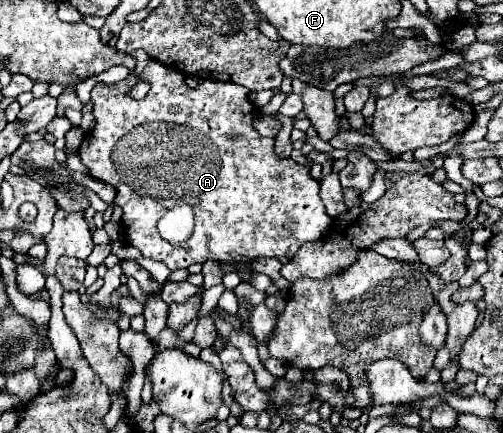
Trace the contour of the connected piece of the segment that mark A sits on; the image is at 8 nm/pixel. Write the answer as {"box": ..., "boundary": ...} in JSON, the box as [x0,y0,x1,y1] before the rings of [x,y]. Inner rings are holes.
{"box":[79,49,331,271],"boundary":[[[137,49],[131,53],[135,59],[137,59],[137,69],[121,83],[117,85],[105,85],[105,83],[97,83],[91,91],[91,101],[93,101],[93,115],[97,119],[97,125],[95,129],[85,135],[81,147],[79,147],[79,153],[81,153],[81,161],[91,169],[91,175],[103,183],[109,183],[117,189],[117,197],[115,197],[115,203],[123,209],[123,227],[125,227],[125,241],[133,247],[137,247],[143,257],[149,257],[149,259],[155,259],[155,261],[161,261],[165,263],[171,271],[175,269],[187,269],[189,265],[193,263],[205,263],[205,261],[221,261],[221,263],[229,263],[229,265],[241,265],[241,263],[251,263],[253,259],[257,257],[287,257],[291,259],[295,255],[295,251],[299,251],[299,247],[307,241],[313,241],[313,239],[319,239],[331,225],[331,217],[325,213],[325,205],[323,201],[319,199],[319,183],[309,175],[309,167],[305,165],[299,165],[295,163],[293,159],[279,159],[275,155],[275,139],[271,137],[261,137],[255,127],[253,127],[253,117],[255,117],[255,109],[253,105],[249,105],[249,99],[247,99],[247,89],[245,87],[239,87],[235,83],[225,83],[225,81],[203,81],[199,83],[195,89],[191,89],[187,83],[185,83],[185,75],[175,71],[173,67],[167,67],[159,61],[155,61],[153,57],[149,57],[143,49]],[[137,77],[145,79],[151,83],[151,91],[147,93],[145,99],[141,101],[135,101],[131,97],[127,97],[127,91],[131,87],[131,81],[135,81]],[[175,205],[191,205],[193,211],[195,211],[195,229],[191,233],[191,237],[183,243],[169,243],[165,241],[159,231],[157,231],[157,221],[165,215],[167,209],[173,209]]]}

